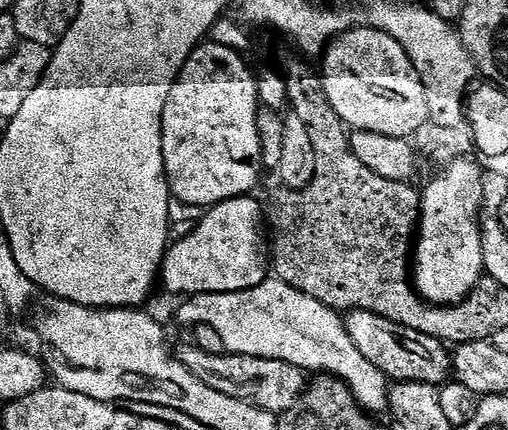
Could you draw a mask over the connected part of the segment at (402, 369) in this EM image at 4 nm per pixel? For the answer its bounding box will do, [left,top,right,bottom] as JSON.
[346,311,446,386]

